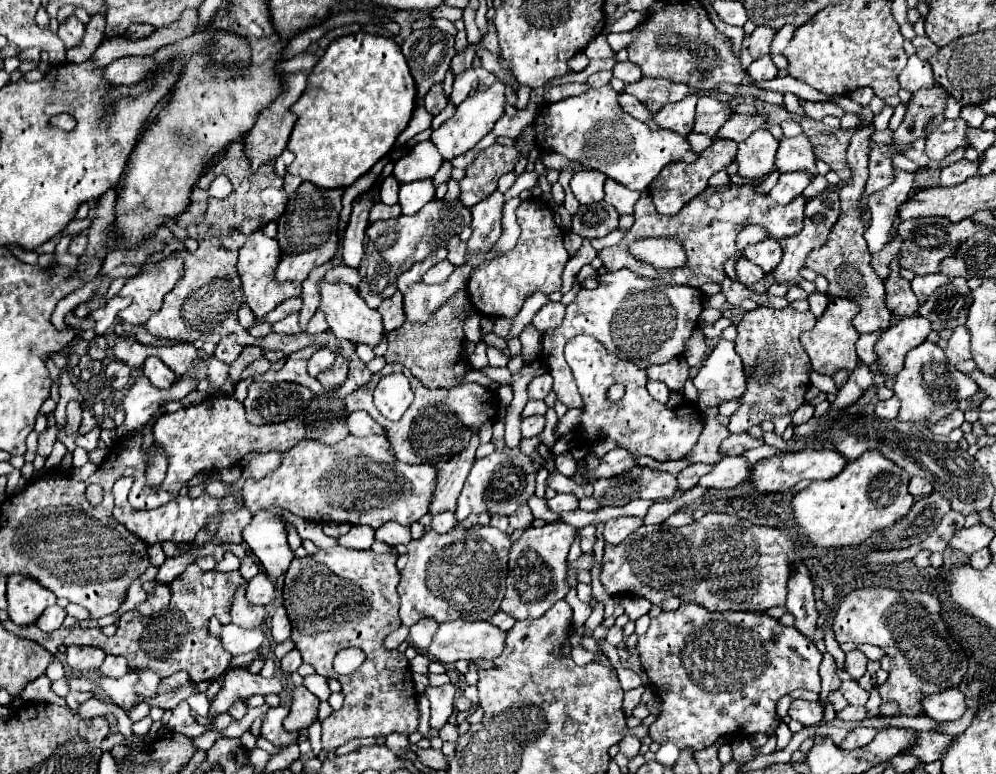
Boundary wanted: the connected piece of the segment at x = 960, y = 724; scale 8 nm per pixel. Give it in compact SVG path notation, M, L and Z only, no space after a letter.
M969 708L969 710L967 710L959 720L955 720L955 722L939 722L935 730L943 732L943 734L959 734L959 732L963 732L963 730L971 724L975 710L977 710L977 708Z

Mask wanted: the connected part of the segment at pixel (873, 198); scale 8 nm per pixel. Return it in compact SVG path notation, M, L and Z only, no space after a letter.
M897 168L895 182L869 196L871 224L865 230L865 240L873 256L877 256L889 244L893 222L897 218L901 204L907 202L907 194L911 186L913 186L913 174Z

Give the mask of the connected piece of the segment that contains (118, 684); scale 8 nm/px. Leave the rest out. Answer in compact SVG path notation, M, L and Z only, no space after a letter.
M127 672L123 678L113 680L113 678L99 678L99 684L103 686L103 690L109 694L109 698L123 710L131 710L137 702L137 694L135 694L135 684L137 684L137 674L135 672Z

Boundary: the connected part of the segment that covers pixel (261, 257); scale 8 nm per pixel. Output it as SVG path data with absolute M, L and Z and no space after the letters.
M255 230L255 234L249 234L247 242L243 244L243 248L239 250L239 262L237 262L237 272L241 276L241 284L243 284L243 292L247 298L249 308L253 310L253 314L257 316L257 320L261 320L267 312L271 312L275 306L279 306L283 300L291 298L291 296L301 296L301 284L291 284L287 282L285 286L279 286L271 274L275 270L279 262L279 244L265 236L261 230Z

